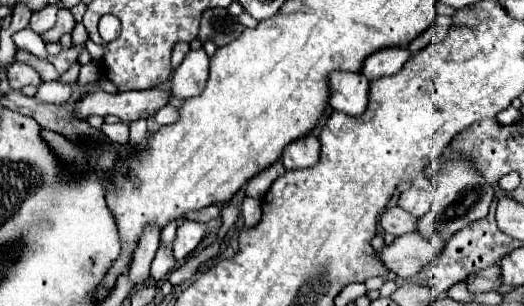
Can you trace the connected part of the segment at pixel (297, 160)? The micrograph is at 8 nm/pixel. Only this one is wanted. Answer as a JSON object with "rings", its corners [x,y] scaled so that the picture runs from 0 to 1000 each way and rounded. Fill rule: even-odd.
{"rings":[[[597,438],[574,458],[563,458],[544,484],[536,529],[548,562],[571,556],[571,549],[594,549],[597,536],[609,529],[609,458]]]}

